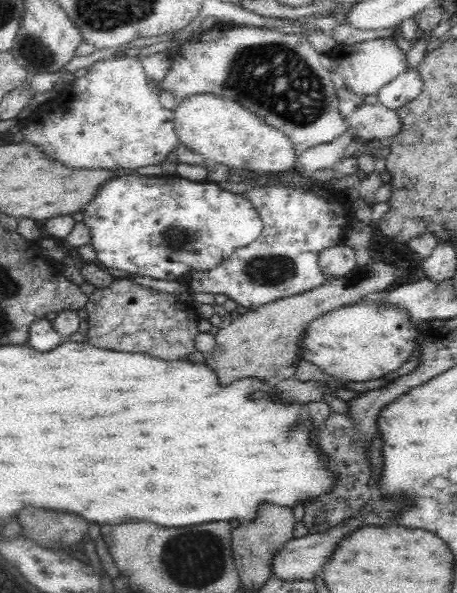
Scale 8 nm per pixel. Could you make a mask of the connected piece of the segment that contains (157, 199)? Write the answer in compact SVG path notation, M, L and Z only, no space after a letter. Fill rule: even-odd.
M178 175L157 177L117 176L99 186L97 194L80 210L83 222L90 230L90 244L101 267L117 268L121 272L149 276L157 280L176 280L183 274L213 269L237 248L255 242L263 230L259 211L239 193L219 187L210 181L194 182Z

